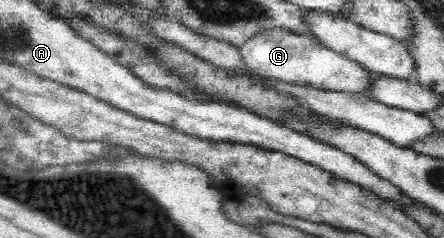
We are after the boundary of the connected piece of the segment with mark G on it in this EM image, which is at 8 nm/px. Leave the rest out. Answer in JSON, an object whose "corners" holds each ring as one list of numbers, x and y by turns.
{"corners":[[263,30,248,39,240,48,248,70,261,78,271,78,272,81,285,82,288,85,308,86,310,89,347,91,349,94,365,95,369,90,370,76,364,68,323,46,311,36,293,34,289,30]]}

